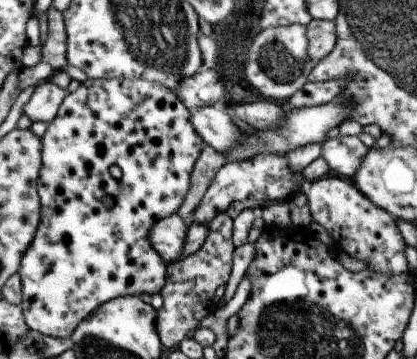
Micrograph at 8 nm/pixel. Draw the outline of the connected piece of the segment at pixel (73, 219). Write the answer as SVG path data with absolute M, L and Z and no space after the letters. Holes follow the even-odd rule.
M87 78L76 91L67 93L64 101L60 104L56 117L48 124L45 134L41 137L42 149L40 149L40 155L42 155L42 167L40 167L38 177L38 195L40 201L42 201L42 219L40 219L30 247L22 257L20 269L17 271L22 283L21 307L26 325L30 330L54 338L68 338L76 327L89 315L92 315L103 303L112 301L117 297L140 297L143 294L152 296L164 289L168 263L160 257L157 251L152 249L148 233L150 233L154 223L164 219L164 217L170 217L180 209L180 205L184 203L184 197L186 197L186 193L190 189L190 177L192 177L194 164L205 146L202 137L192 127L190 116L190 111L182 105L182 101L176 97L176 93L173 93L167 87L156 82L149 82L144 78L96 80ZM114 165L118 165L121 170L122 176L119 179L114 179L110 175L110 167ZM108 195L113 200L113 205L107 208L103 203L103 199Z

